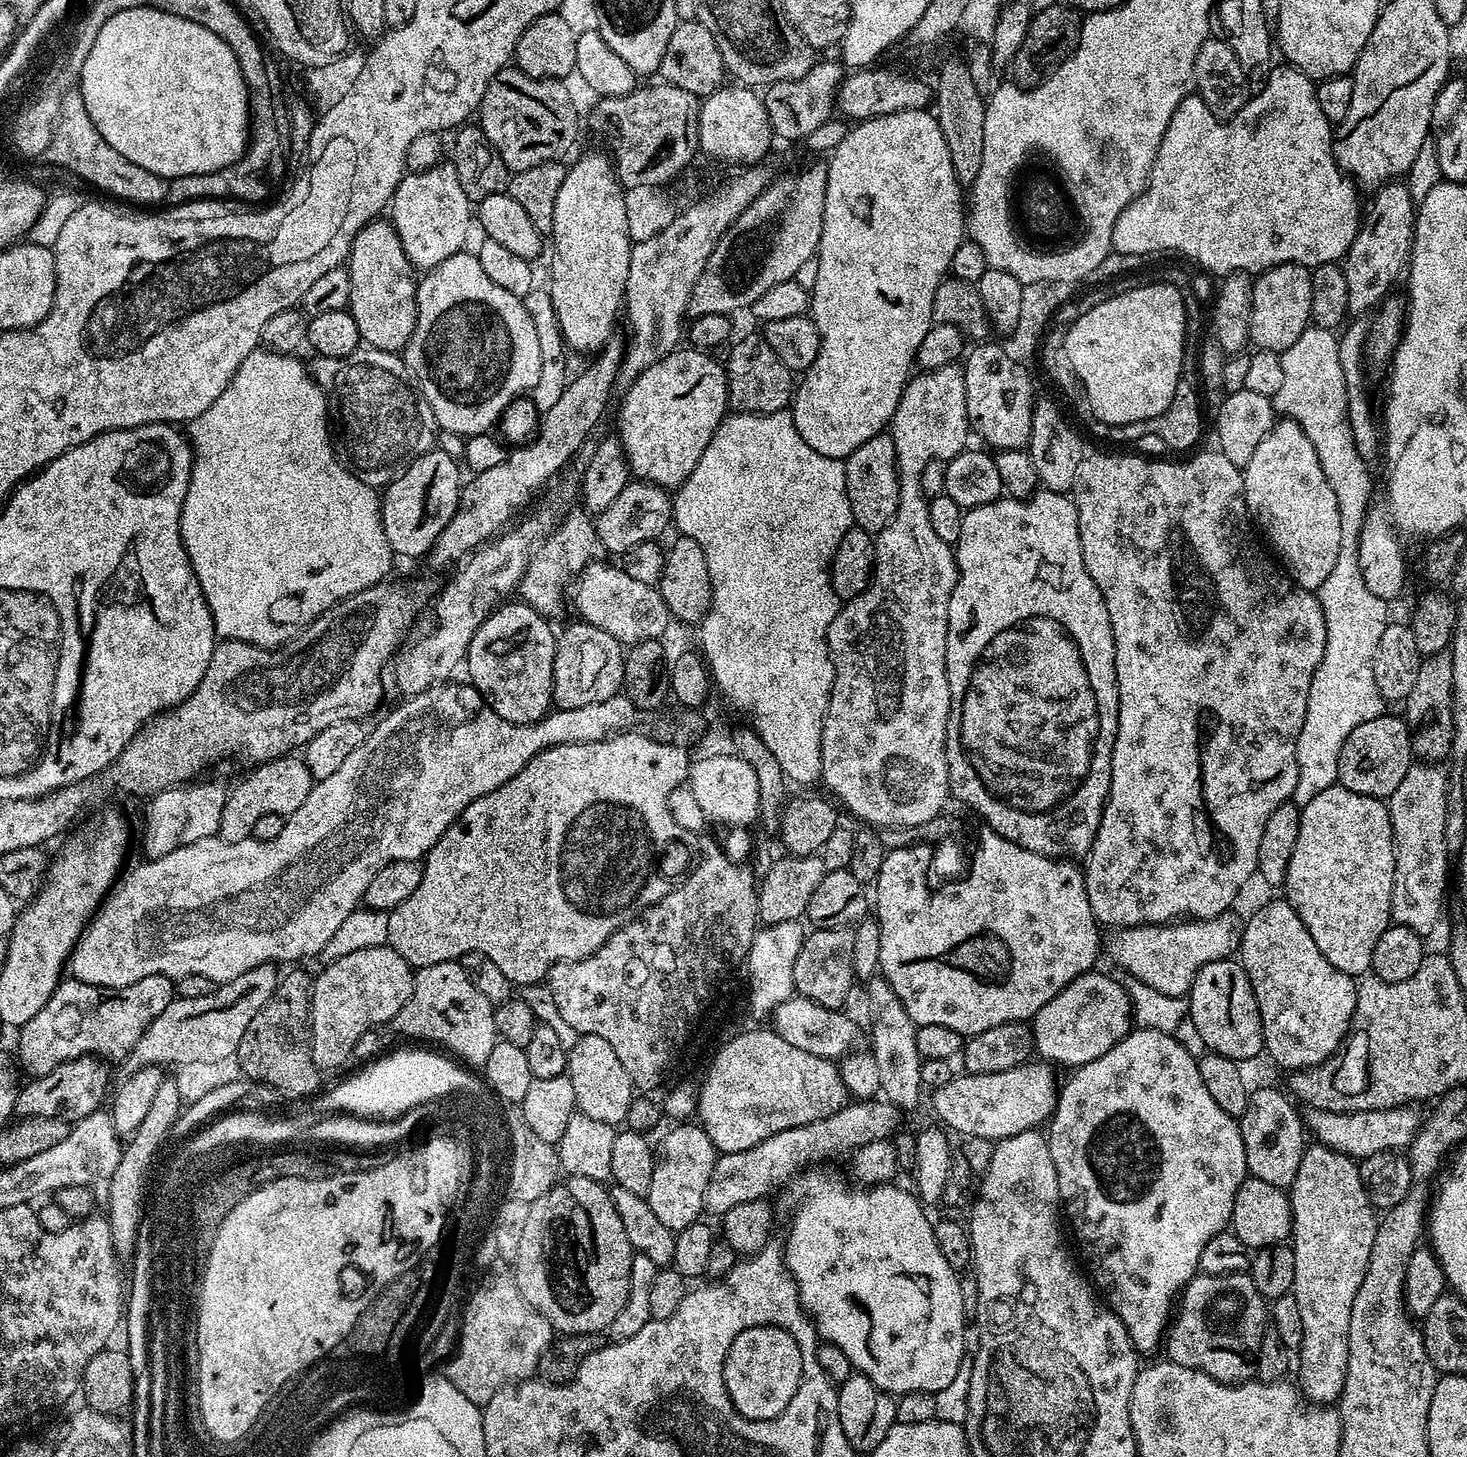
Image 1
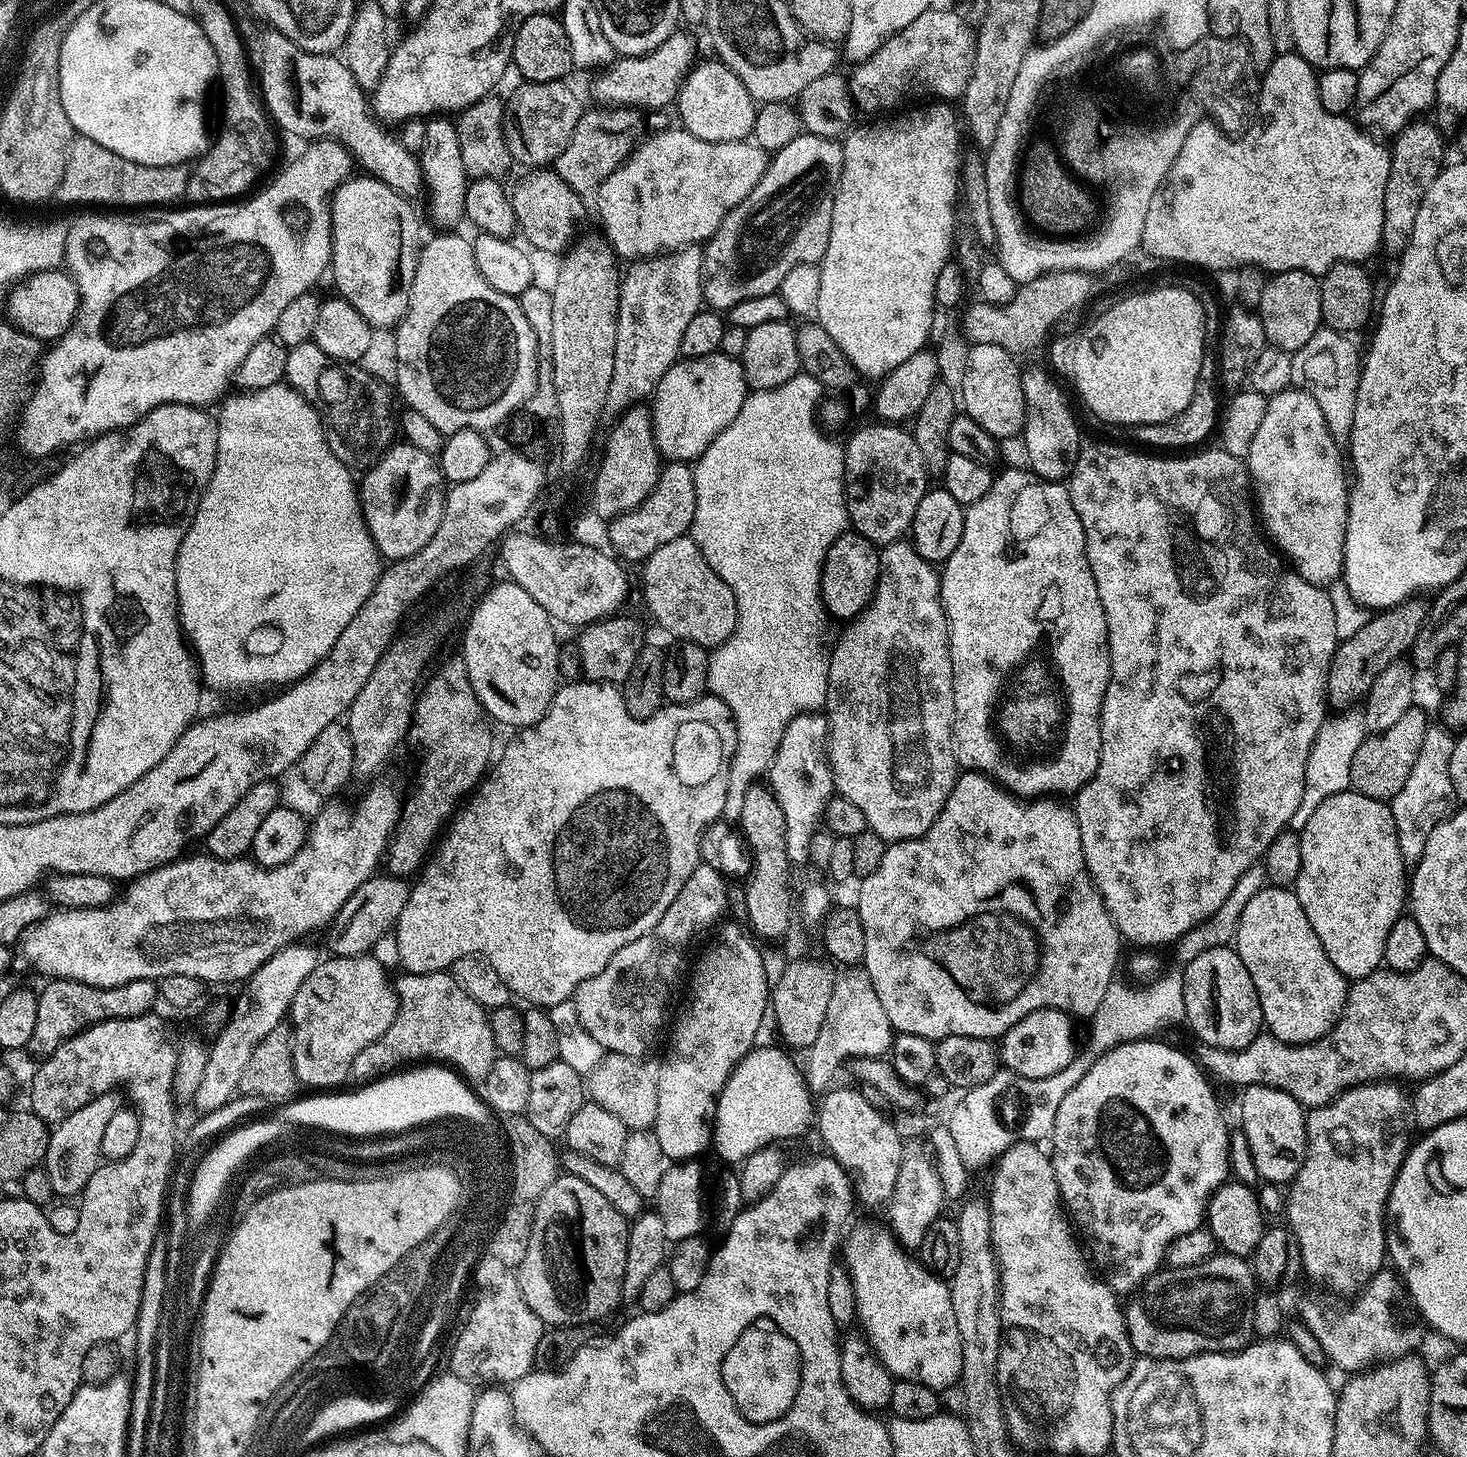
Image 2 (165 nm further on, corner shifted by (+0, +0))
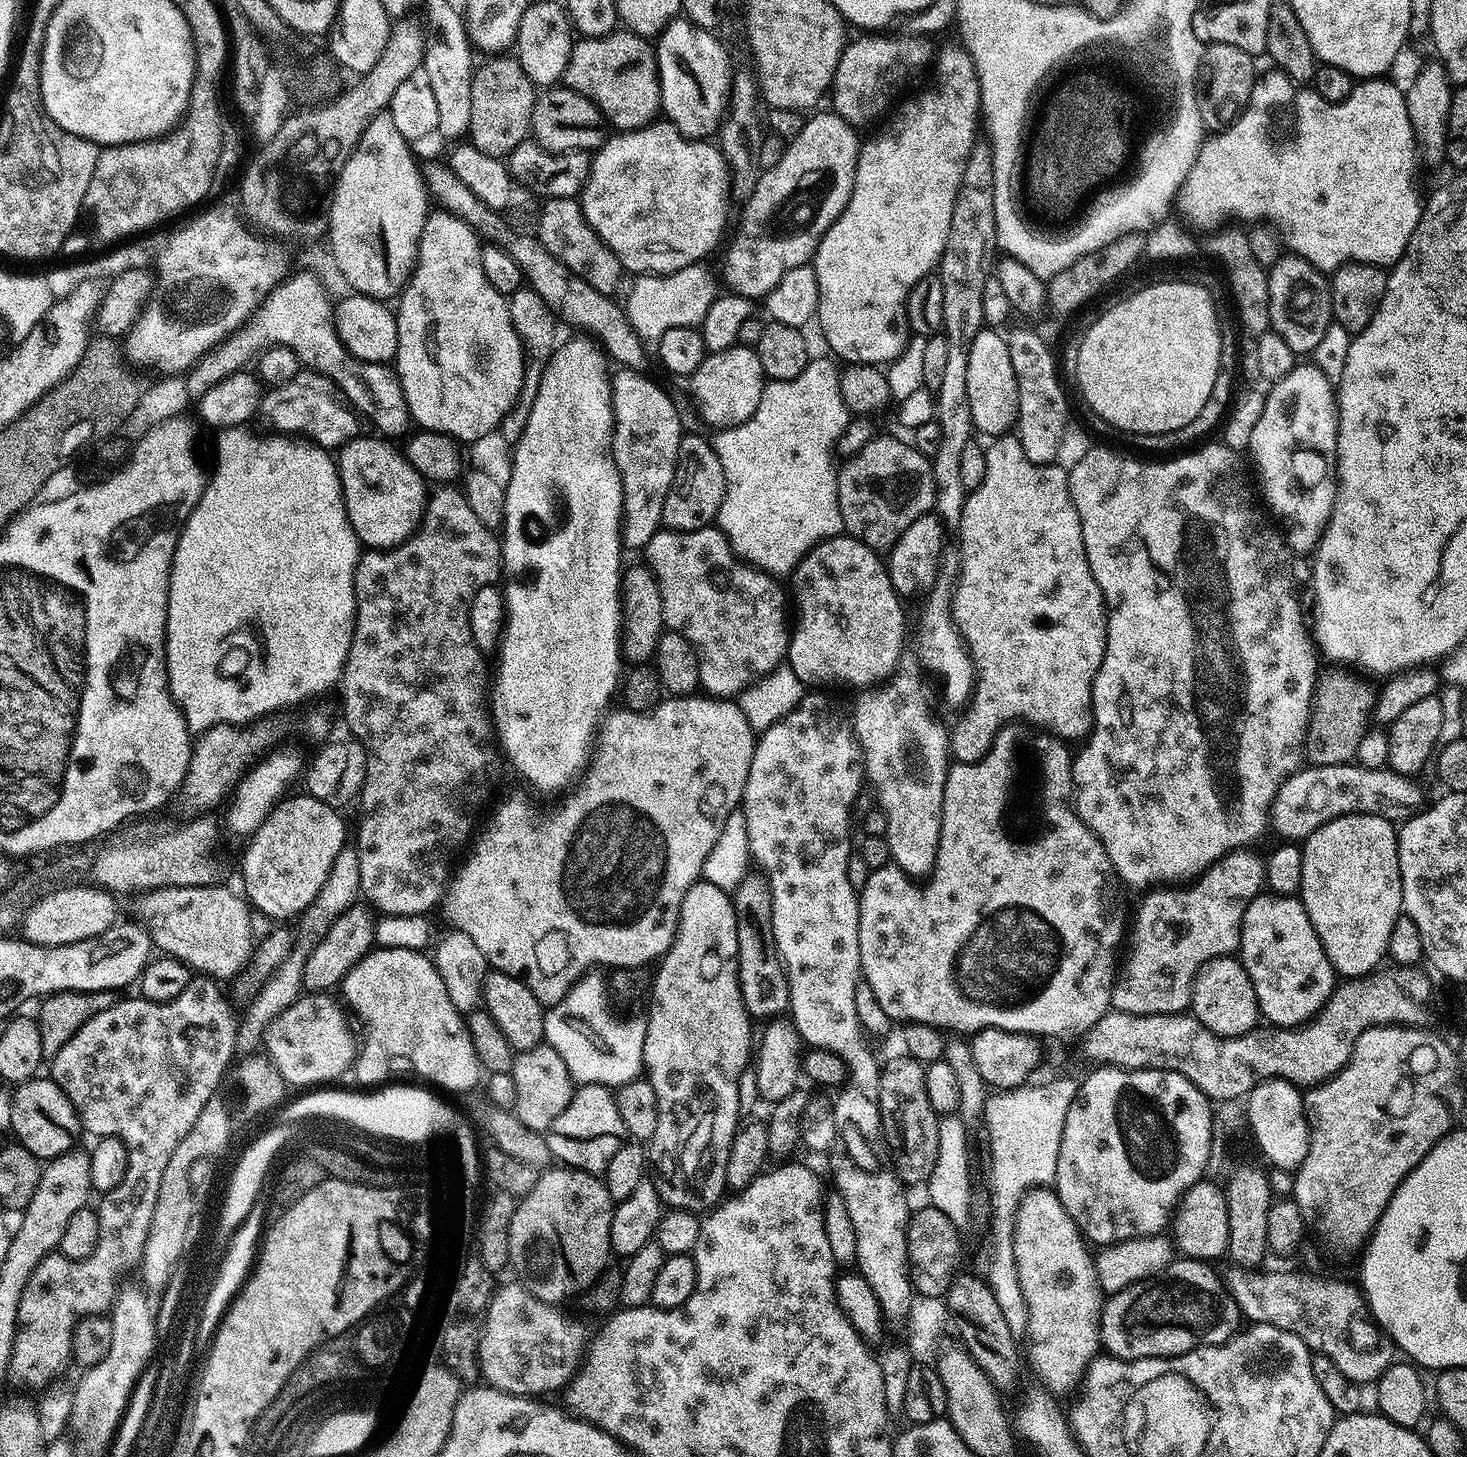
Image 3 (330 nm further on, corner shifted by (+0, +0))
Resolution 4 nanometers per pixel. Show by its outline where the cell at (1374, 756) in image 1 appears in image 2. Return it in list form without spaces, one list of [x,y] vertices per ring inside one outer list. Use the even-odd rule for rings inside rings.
[[[1413,706],[1394,726],[1365,738],[1362,746],[1358,746],[1358,754],[1354,754],[1354,762],[1350,762],[1352,788],[1366,794],[1366,798],[1391,802],[1398,790],[1402,790],[1414,761],[1418,759],[1418,750],[1422,750],[1422,738],[1426,738],[1429,723],[1430,717],[1419,706]]]

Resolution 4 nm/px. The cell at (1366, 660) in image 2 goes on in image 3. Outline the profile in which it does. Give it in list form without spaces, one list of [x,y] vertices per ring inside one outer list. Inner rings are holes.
[[[1332,666],[1329,672],[1321,671],[1316,682],[1316,695],[1312,716],[1308,720],[1308,733],[1304,739],[1304,754],[1309,765],[1321,764],[1322,766],[1334,766],[1335,764],[1347,764],[1356,760],[1356,751],[1361,745],[1363,736],[1368,733],[1370,723],[1376,707],[1376,692],[1360,676],[1355,676],[1355,671],[1344,666]]]

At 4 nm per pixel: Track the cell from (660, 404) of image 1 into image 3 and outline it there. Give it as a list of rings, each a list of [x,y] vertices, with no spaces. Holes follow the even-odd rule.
[[[733,346],[720,352],[708,352],[702,366],[698,366],[690,378],[696,412],[706,423],[713,424],[716,430],[746,422],[746,418],[758,410],[765,383],[762,362],[758,362],[758,354],[752,346]]]

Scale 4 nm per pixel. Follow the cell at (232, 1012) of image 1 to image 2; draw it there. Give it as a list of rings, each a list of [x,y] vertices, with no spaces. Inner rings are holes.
[[[107,1092],[86,1102],[86,1106],[82,1106],[82,1110],[74,1110],[74,1114],[59,1121],[51,1129],[42,1167],[50,1178],[50,1186],[57,1197],[79,1197],[90,1181],[90,1176],[101,1167],[102,1137],[105,1134],[106,1126],[110,1123],[110,1118],[114,1118],[114,1114],[118,1114],[118,1110],[122,1107],[121,1099],[119,1101],[117,1098],[119,1097],[115,1093]]]

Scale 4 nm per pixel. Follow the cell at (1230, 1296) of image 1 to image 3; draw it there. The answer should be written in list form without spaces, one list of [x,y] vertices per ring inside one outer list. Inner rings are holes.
[[[1176,1258],[1157,1276],[1111,1293],[1100,1311],[1103,1351],[1119,1360],[1145,1360],[1181,1356],[1206,1344],[1231,1340],[1242,1324],[1240,1308],[1223,1275],[1212,1268],[1211,1263],[1202,1260]]]

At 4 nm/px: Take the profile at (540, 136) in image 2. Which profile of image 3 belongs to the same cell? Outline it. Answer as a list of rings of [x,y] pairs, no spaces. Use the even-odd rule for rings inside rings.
[[[563,86],[549,87],[537,95],[530,132],[536,143],[548,152],[588,152],[601,148],[610,135],[595,102]]]

